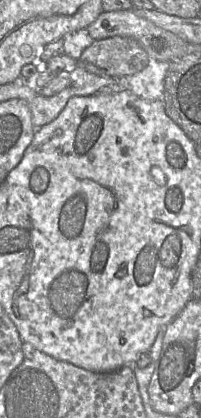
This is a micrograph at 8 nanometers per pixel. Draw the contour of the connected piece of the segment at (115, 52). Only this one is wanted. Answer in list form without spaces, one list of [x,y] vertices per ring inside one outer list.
[[[114,36],[94,42],[81,54],[78,66],[99,76],[123,77],[143,70],[149,55],[130,37]]]

